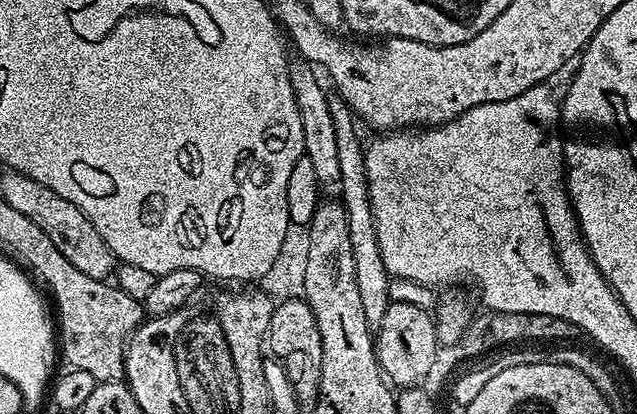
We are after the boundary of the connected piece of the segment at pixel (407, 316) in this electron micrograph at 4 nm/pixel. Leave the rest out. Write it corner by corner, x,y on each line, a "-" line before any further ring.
390,302
375,331
375,347
377,365
398,389
420,385
425,382
421,380
428,378
437,360
439,341
434,313
427,308
411,306
411,302

